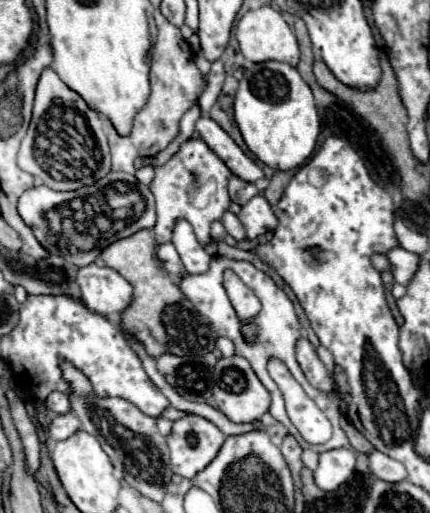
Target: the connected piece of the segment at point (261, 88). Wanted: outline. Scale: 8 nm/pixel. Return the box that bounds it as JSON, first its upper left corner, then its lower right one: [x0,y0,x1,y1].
[234,62,321,170]

